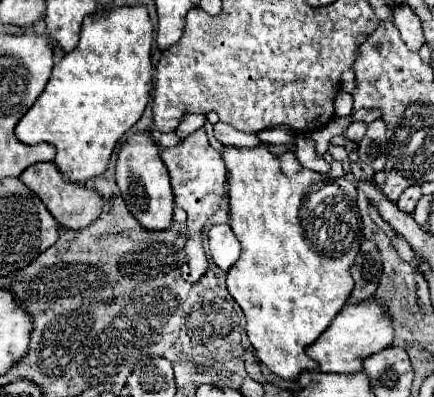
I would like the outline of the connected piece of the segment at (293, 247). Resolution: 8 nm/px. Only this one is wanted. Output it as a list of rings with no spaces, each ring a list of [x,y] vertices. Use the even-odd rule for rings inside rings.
[[[265,143],[251,149],[223,145],[221,159],[229,173],[231,229],[243,247],[239,261],[227,273],[227,291],[247,317],[245,329],[259,361],[275,375],[293,379],[301,371],[317,369],[317,363],[305,355],[305,347],[329,327],[353,289],[349,267],[359,251],[363,227],[357,209],[357,189],[345,177],[331,179],[303,167],[293,151],[275,155]]]

